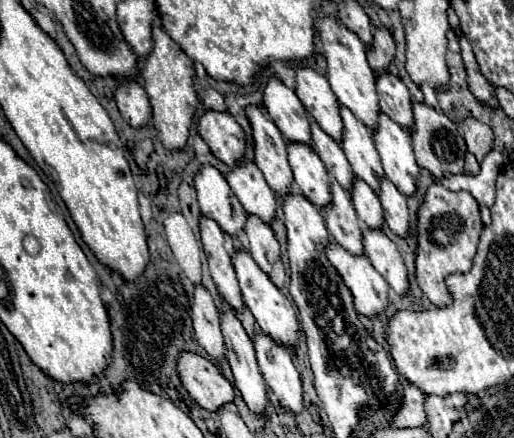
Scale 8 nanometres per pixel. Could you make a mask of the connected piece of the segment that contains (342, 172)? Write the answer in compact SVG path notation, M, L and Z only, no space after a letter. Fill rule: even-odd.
M311 122L311 134L313 134L313 150L315 150L315 154L323 160L327 172L341 184L341 188L349 192L355 176L353 176L351 164L345 158L343 150L339 148L339 144L329 134L325 134L319 128L317 122Z

